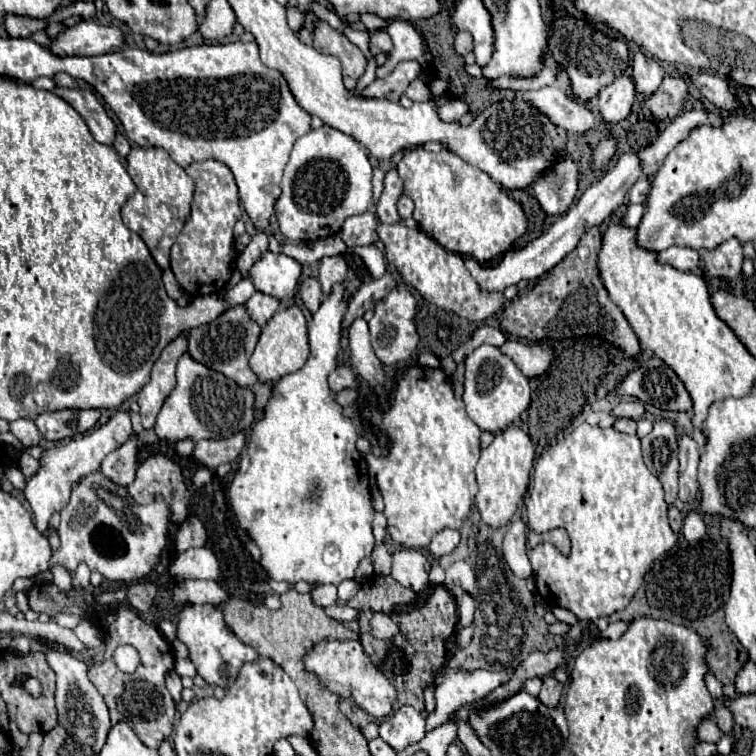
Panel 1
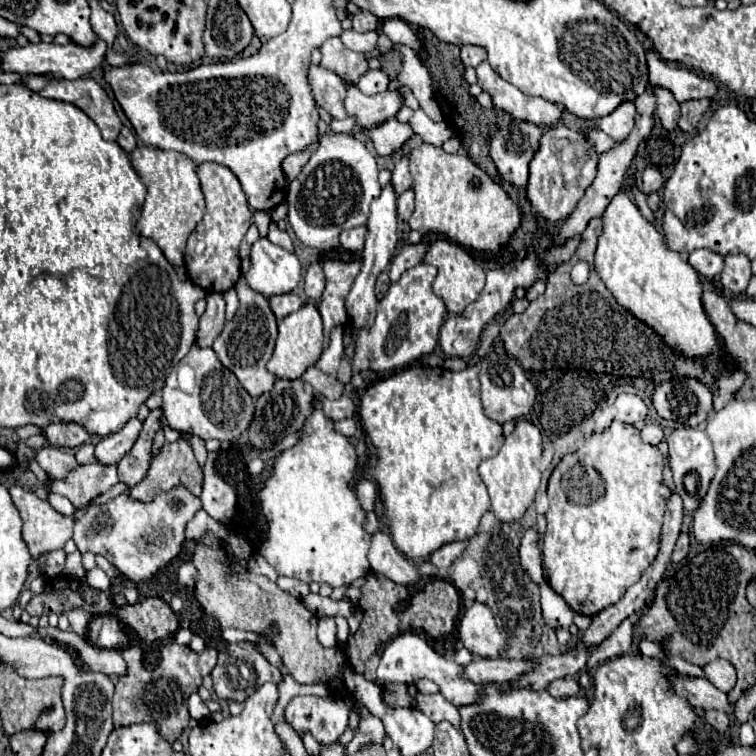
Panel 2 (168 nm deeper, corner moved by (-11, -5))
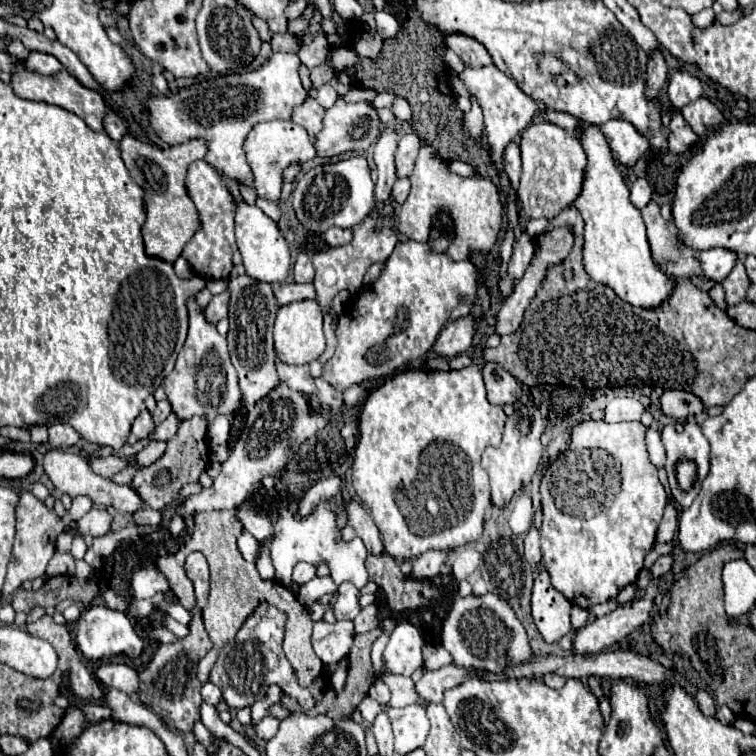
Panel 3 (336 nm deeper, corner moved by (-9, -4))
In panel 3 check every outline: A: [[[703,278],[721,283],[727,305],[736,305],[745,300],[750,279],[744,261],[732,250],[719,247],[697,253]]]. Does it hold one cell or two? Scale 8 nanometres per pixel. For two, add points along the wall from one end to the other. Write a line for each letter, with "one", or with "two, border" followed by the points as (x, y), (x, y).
A: two, border (740, 258), (734, 263), (721, 283)

